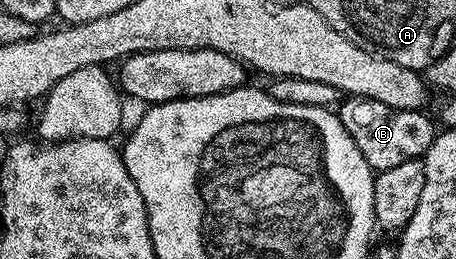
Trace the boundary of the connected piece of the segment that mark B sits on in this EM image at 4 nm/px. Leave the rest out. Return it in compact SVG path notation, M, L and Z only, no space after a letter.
M345 96L338 105L338 116L342 127L358 143L358 151L366 159L373 171L389 169L403 161L414 161L423 158L428 148L438 136L438 125L427 117L427 112L419 109L395 109L386 107L386 103L378 103L365 97Z

